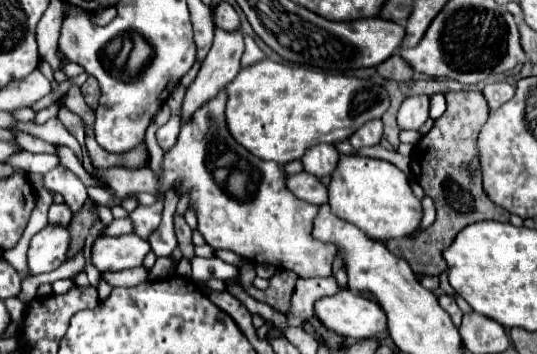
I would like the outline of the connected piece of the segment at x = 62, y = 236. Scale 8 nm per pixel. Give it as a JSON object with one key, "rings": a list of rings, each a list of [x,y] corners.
{"rings":[[[48,224],[32,236],[28,248],[30,274],[52,272],[66,262],[70,250],[70,230],[62,224]]]}

